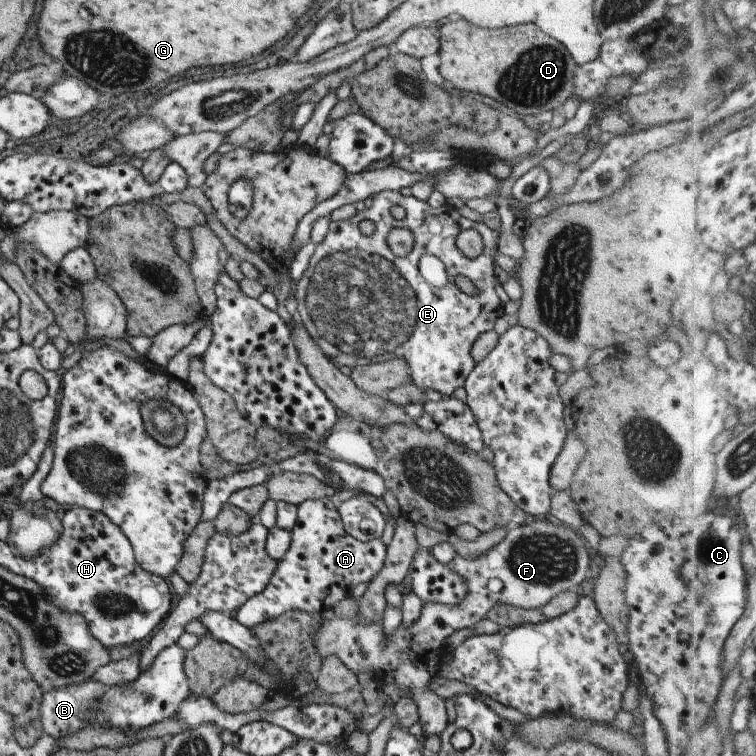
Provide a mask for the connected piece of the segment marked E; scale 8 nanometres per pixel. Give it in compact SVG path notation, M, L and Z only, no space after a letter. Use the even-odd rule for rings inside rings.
M381 191L373 195L373 203L370 208L366 208L363 212L356 212L352 218L348 220L337 220L336 222L331 222L329 224L328 234L324 236L324 240L320 244L315 246L315 252L310 258L309 268L306 268L306 273L294 284L293 293L294 298L296 298L297 313L296 317L302 322L302 326L306 328L306 332L310 334L310 338L314 340L314 344L324 352L326 358L330 358L330 362L336 365L337 368L358 368L359 365L366 365L368 362L383 360L384 358L389 358L394 360L402 359L406 362L406 368L410 368L410 380L412 380L414 385L419 388L432 389L440 392L442 396L446 399L453 397L454 391L459 386L464 386L468 376L472 373L472 370L476 367L476 362L474 362L470 350L472 350L472 344L476 342L480 334L494 330L496 320L502 315L503 303L500 298L496 295L496 284L498 283L498 278L495 276L493 258L498 251L498 232L496 230L491 230L483 224L481 221L472 221L466 219L455 209L451 204L444 203L438 208L432 208L428 202L423 202L422 200L417 200L414 196L403 196L400 192L396 191ZM394 206L402 206L406 211L406 216L402 220L396 220L391 214L390 209ZM362 220L372 220L374 222L374 232L370 236L364 236L360 232L358 225ZM392 228L404 228L410 230L414 234L414 248L407 257L396 257L392 254L392 250L388 247L386 242L386 236ZM468 229L476 230L483 240L483 252L474 260L466 258L460 250L456 247L456 238L458 235ZM430 254L435 255L442 264L444 264L447 273L447 282L445 286L437 288L429 284L420 274L418 269L419 260L422 256ZM458 276L464 276L468 278L476 288L476 294L466 294L461 291L458 286L456 286L455 280Z

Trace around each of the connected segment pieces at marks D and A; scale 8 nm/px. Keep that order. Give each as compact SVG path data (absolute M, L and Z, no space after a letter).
M462 19L445 20L439 26L441 64L438 70L456 89L479 92L518 115L561 110L573 94L577 62L564 44L547 35L537 24L483 29Z
M329 497L306 500L297 508L297 522L291 531L292 542L288 552L284 554L282 561L278 561L278 568L276 568L266 588L260 594L252 596L250 600L244 602L235 612L235 620L245 628L252 629L258 624L264 624L266 621L278 618L278 616L290 611L300 610L300 612L308 612L311 615L330 614L336 604L342 599L350 597L354 588L370 582L380 571L380 568L384 566L387 546L381 538L366 543L350 536L344 529L337 505Z

